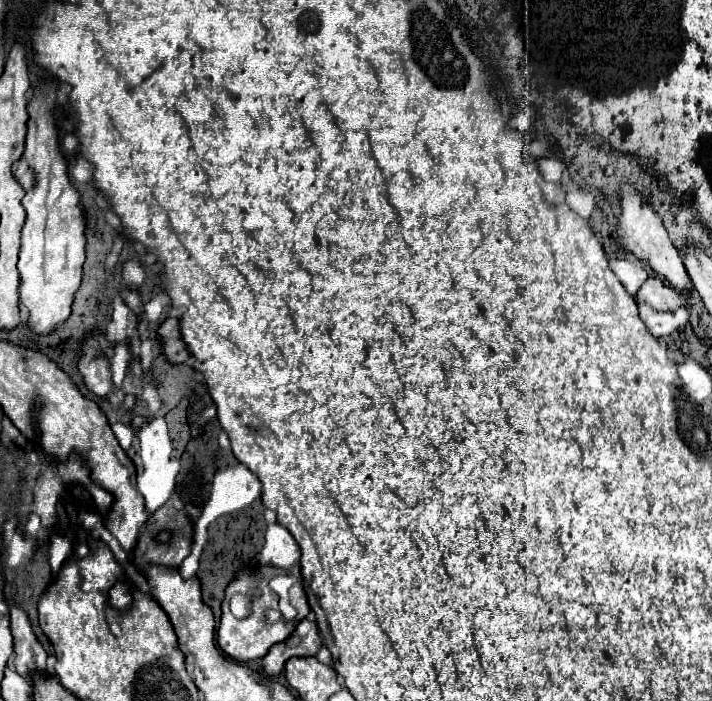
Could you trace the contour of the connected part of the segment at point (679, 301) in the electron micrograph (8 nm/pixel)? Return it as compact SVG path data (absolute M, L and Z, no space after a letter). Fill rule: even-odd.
M647 278L645 286L641 286L637 292L637 300L643 300L657 310L677 310L687 306L689 302L685 294L675 292L669 284L659 278Z

